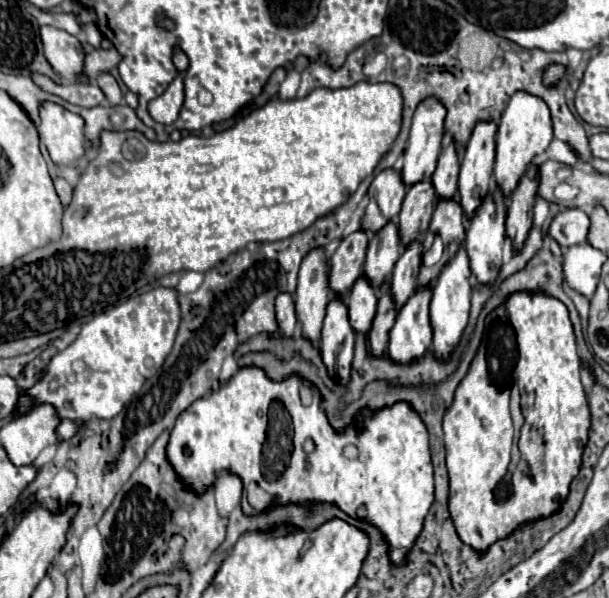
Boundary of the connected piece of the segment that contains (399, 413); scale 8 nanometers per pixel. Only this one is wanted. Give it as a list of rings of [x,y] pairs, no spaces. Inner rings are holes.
[[[258,368],[238,370],[224,388],[212,392],[208,398],[196,400],[188,410],[184,410],[184,414],[180,414],[176,426],[170,432],[170,442],[166,448],[170,466],[176,470],[176,476],[184,482],[184,486],[188,486],[188,490],[194,494],[206,490],[208,486],[214,486],[222,472],[232,472],[244,484],[256,482],[262,486],[262,490],[276,496],[280,506],[304,504],[310,508],[314,502],[328,502],[336,504],[350,518],[358,518],[358,512],[364,508],[368,512],[368,518],[362,520],[380,530],[382,538],[388,542],[390,562],[394,566],[402,566],[408,560],[408,552],[416,544],[416,538],[424,526],[424,518],[434,502],[434,480],[426,426],[408,404],[400,402],[380,412],[362,412],[366,426],[350,426],[344,436],[340,436],[328,424],[324,410],[320,410],[320,396],[314,396],[312,404],[302,404],[300,388],[302,382],[296,376],[284,382],[272,382]],[[306,440],[314,442],[312,452],[304,450]]]

